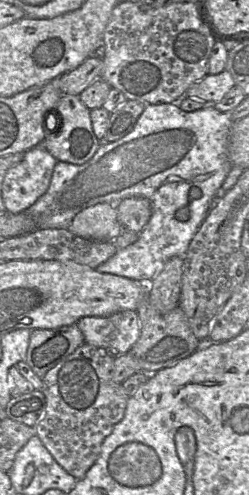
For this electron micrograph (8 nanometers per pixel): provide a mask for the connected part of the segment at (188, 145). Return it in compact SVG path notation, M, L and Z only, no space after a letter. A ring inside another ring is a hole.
M173 103L146 104L134 128L119 140L101 143L86 163L76 165L57 161L47 191L26 212L32 217L36 229L68 229L73 218L83 209L98 203L109 203L115 208L125 198L144 197L152 206L151 217L133 244L118 249L96 270L138 282L150 283L163 265L174 256L184 257L189 244L216 201L217 191L233 168L228 155L228 143L233 121L228 114L214 106L185 112ZM187 207L190 217L186 221L176 218L176 212Z

